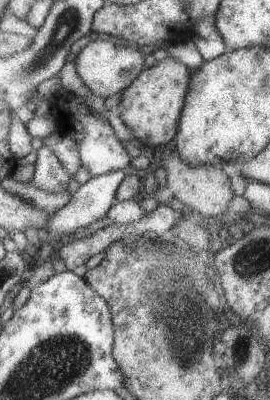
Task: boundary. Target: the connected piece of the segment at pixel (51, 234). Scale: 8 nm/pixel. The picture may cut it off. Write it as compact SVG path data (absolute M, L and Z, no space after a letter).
M120 169L99 177L92 177L86 186L82 186L80 190L78 189L75 194L72 194L72 199L66 206L58 210L53 216L53 219L49 222L49 229L44 232L46 240L58 246L64 236L87 229L90 225L103 219L109 213L109 210L120 201L118 198L119 190L127 176L128 172Z

